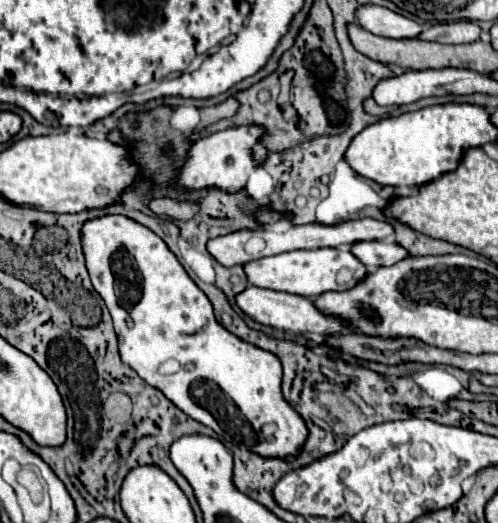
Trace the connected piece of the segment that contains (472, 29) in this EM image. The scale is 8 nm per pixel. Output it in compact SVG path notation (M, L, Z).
M459 20L459 22L441 22L441 24L425 26L419 38L441 44L469 44L469 42L477 42L479 36L481 36L481 28L475 22Z

